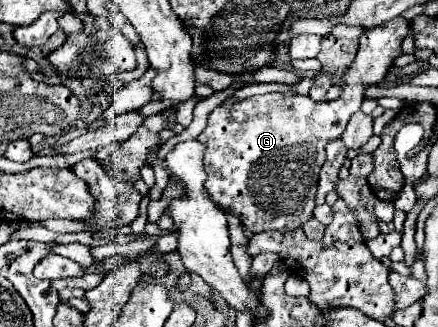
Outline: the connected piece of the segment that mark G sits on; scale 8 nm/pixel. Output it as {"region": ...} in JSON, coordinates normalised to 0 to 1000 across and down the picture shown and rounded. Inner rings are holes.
{"region":[[[918,49],[886,61],[858,86],[831,92],[822,110],[822,147],[813,165],[813,183],[785,226],[781,257],[781,294],[758,312],[717,312],[708,294],[653,294],[653,287],[598,287],[575,294],[553,312],[534,312],[521,330],[511,318],[493,324],[479,355],[466,404],[452,416],[452,428],[470,446],[466,459],[466,520],[475,532],[466,575],[484,599],[484,612],[507,630],[521,654],[534,654],[548,667],[553,691],[562,691],[575,716],[603,709],[603,703],[676,703],[694,679],[712,667],[717,642],[717,599],[726,569],[726,532],[744,489],[740,453],[749,434],[781,416],[799,355],[822,336],[826,300],[831,300],[831,263],[863,257],[886,202],[895,202],[900,177],[918,165],[918,122],[932,110],[936,67]]]}

